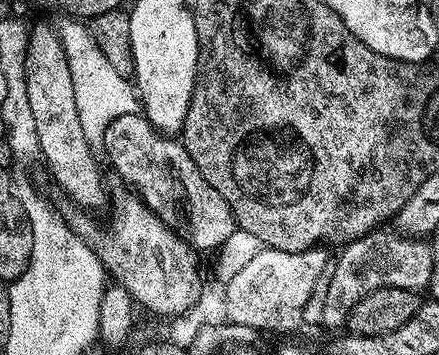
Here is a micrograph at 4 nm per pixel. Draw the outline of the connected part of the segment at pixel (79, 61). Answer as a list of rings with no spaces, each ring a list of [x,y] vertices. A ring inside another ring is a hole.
[[[64,19],[57,28],[58,38],[65,51],[72,73],[73,89],[76,91],[77,113],[80,114],[81,129],[85,141],[92,149],[105,144],[106,131],[116,117],[137,114],[140,99],[135,86],[125,75],[116,72],[100,47],[91,37],[89,28],[79,20]]]

